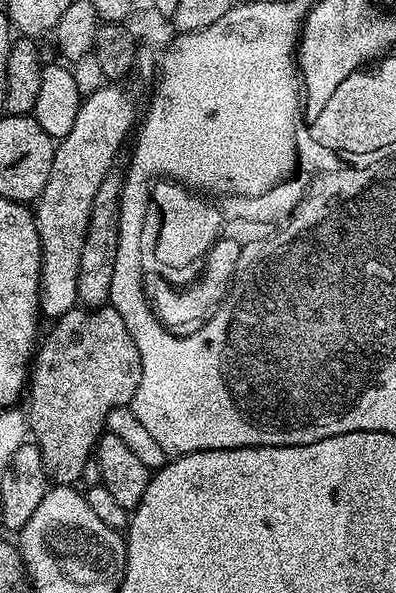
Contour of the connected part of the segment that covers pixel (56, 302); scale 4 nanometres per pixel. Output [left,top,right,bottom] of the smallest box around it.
[33,86,136,317]

